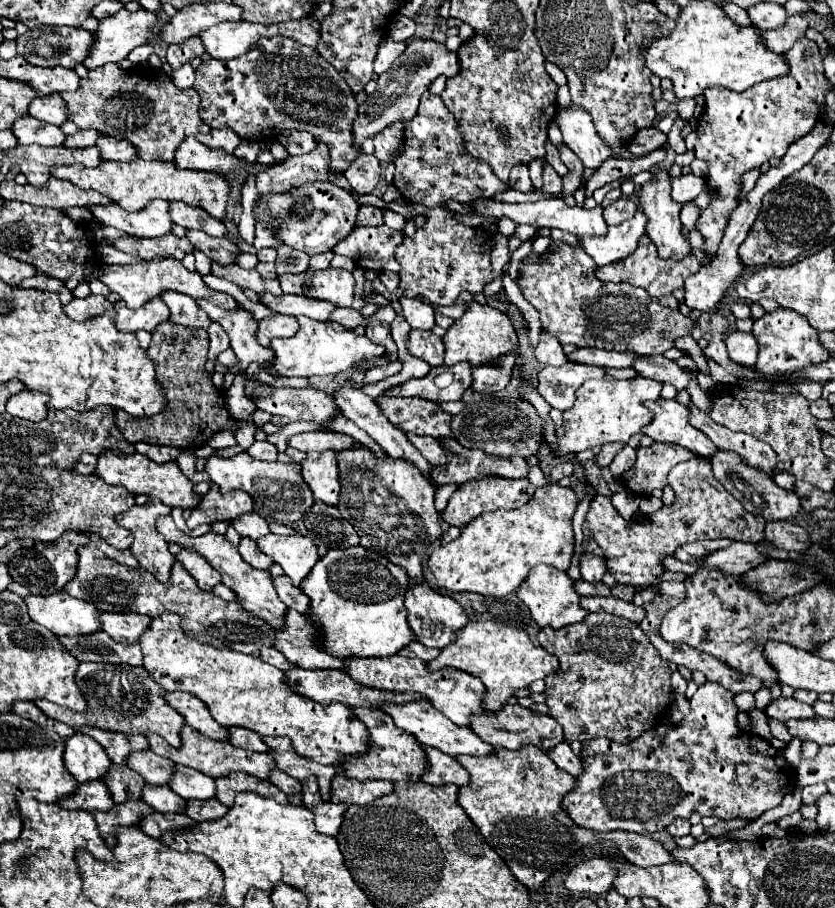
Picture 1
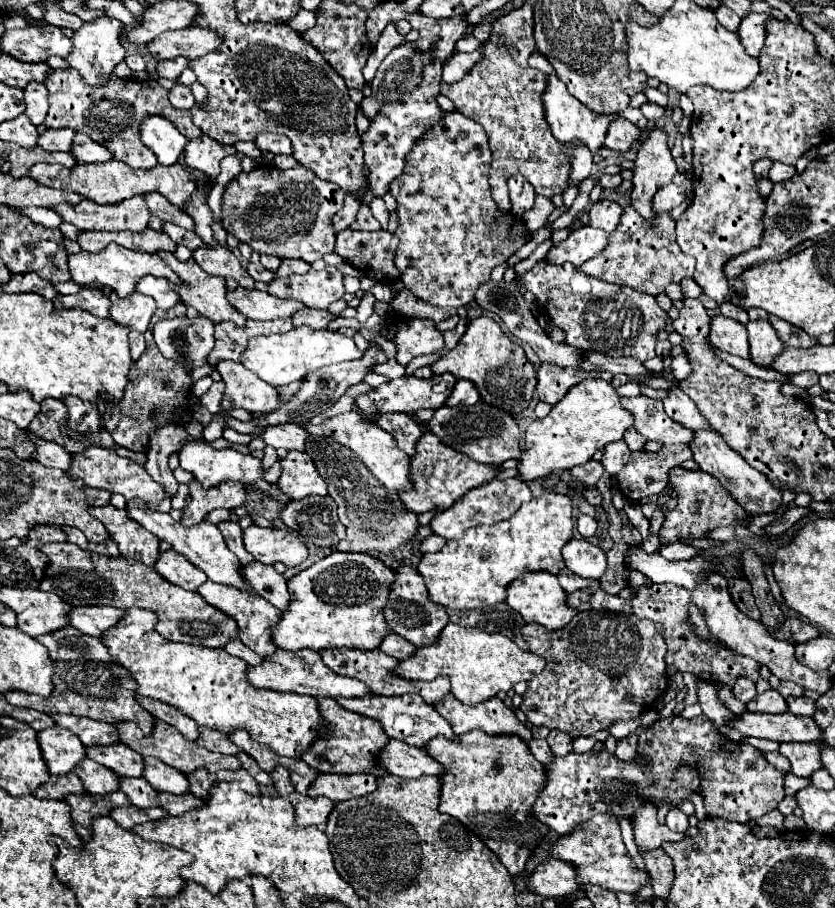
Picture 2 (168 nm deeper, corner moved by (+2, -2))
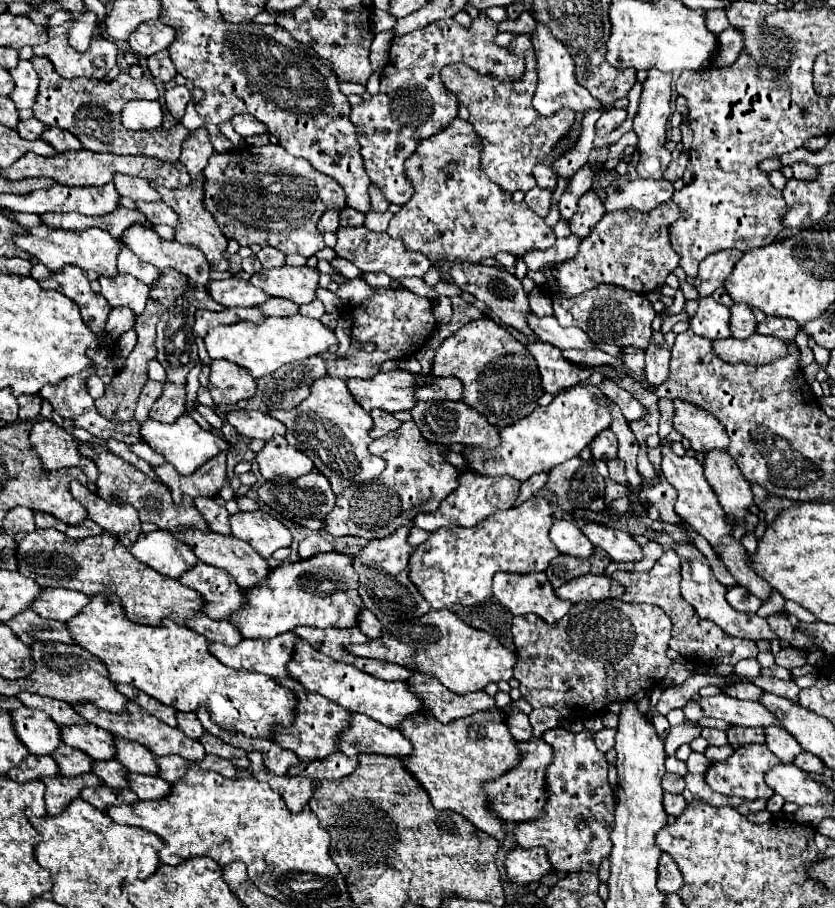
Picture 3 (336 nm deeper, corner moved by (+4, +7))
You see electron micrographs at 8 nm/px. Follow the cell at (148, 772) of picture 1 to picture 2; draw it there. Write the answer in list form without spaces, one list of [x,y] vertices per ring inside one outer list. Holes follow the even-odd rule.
[[[124,743],[90,745],[86,747],[86,757],[108,767],[120,777],[140,777],[142,775],[142,755],[132,751]]]

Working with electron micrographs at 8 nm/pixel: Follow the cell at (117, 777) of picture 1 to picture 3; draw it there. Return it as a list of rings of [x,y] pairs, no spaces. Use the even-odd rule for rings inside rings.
[[[62,744],[54,754],[52,758],[58,762],[60,766],[60,772],[68,778],[76,778],[78,774],[84,774],[84,772],[92,772],[92,758],[68,744]]]

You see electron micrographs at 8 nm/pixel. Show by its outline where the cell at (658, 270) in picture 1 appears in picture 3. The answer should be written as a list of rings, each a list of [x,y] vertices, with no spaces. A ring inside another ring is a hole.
[[[672,200],[648,214],[640,214],[640,210],[616,210],[616,214],[606,214],[596,224],[596,230],[582,240],[580,252],[556,266],[554,278],[560,294],[572,298],[598,284],[616,284],[640,294],[660,290],[666,276],[680,266],[680,254],[676,254],[670,244],[670,224],[676,222],[676,218],[678,206]]]

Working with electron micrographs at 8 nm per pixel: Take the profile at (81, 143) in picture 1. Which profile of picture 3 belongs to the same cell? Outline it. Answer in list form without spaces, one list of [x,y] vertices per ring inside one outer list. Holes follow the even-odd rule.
[[[30,118],[30,120],[22,120],[18,124],[18,134],[26,140],[36,140],[36,138],[42,138],[42,132],[48,130],[40,120],[36,118]]]

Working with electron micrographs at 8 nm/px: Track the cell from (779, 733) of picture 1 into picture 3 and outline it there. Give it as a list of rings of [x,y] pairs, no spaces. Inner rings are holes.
[[[768,726],[766,730],[766,746],[784,762],[784,764],[792,764],[796,754],[804,752],[802,746],[792,738],[792,734],[788,734],[784,728],[780,726]]]

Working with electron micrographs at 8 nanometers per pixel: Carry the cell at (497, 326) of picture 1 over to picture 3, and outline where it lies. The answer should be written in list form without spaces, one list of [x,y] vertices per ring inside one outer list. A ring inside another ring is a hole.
[[[488,316],[468,322],[440,344],[432,364],[432,374],[460,378],[464,386],[462,402],[476,408],[488,418],[488,422],[500,428],[526,418],[536,408],[536,400],[544,394],[532,354],[528,354],[526,346],[520,344],[504,326]]]

